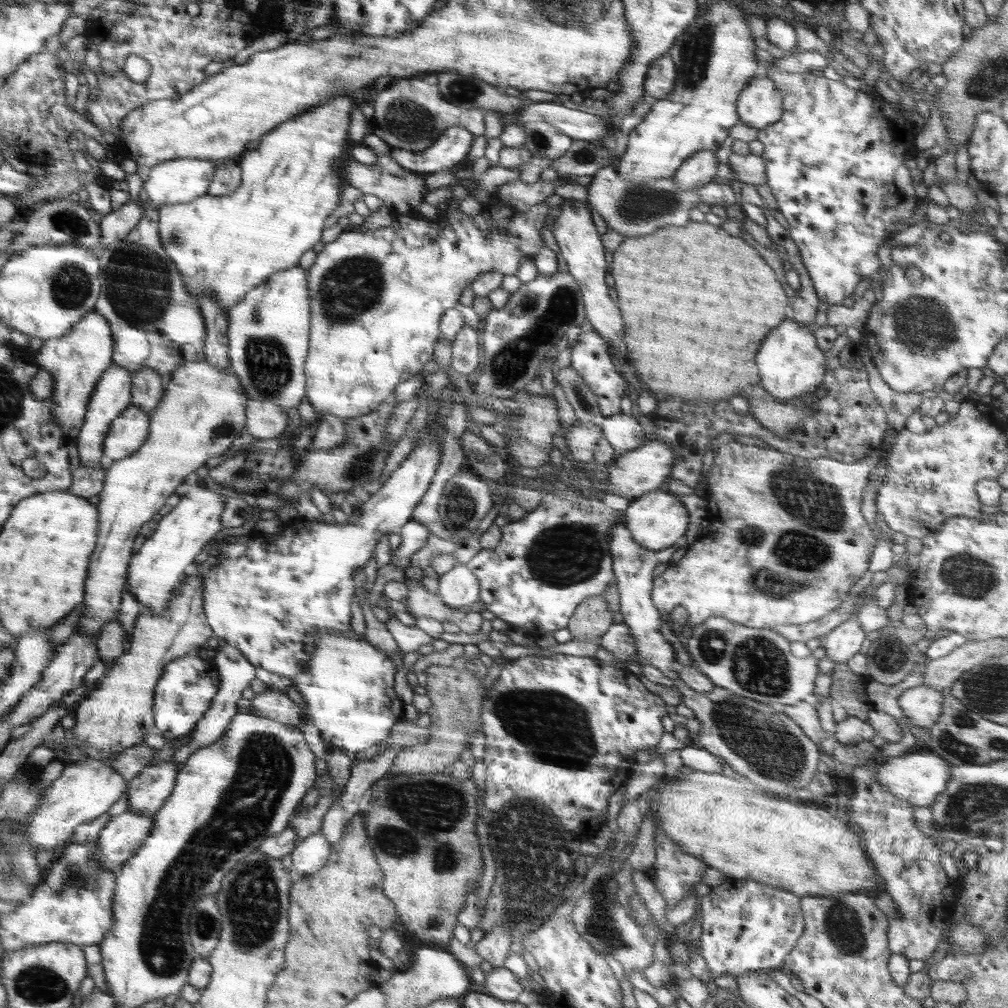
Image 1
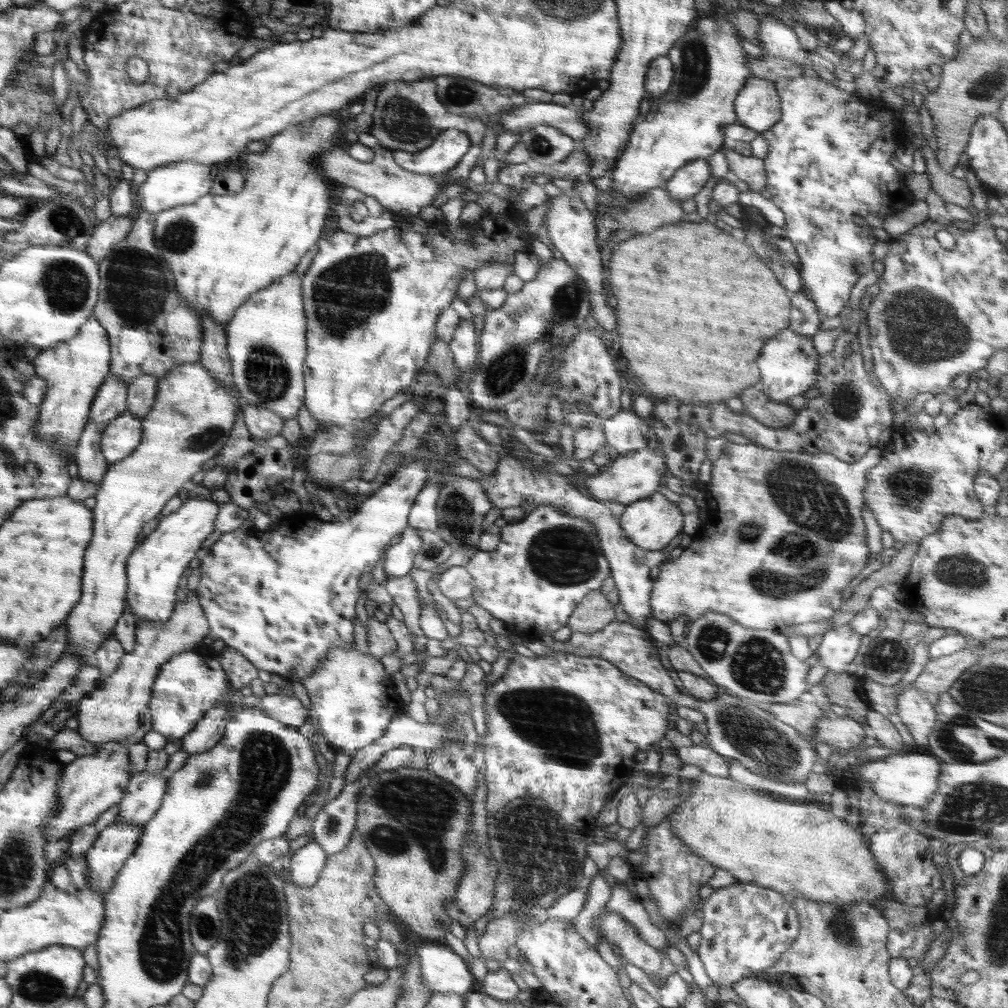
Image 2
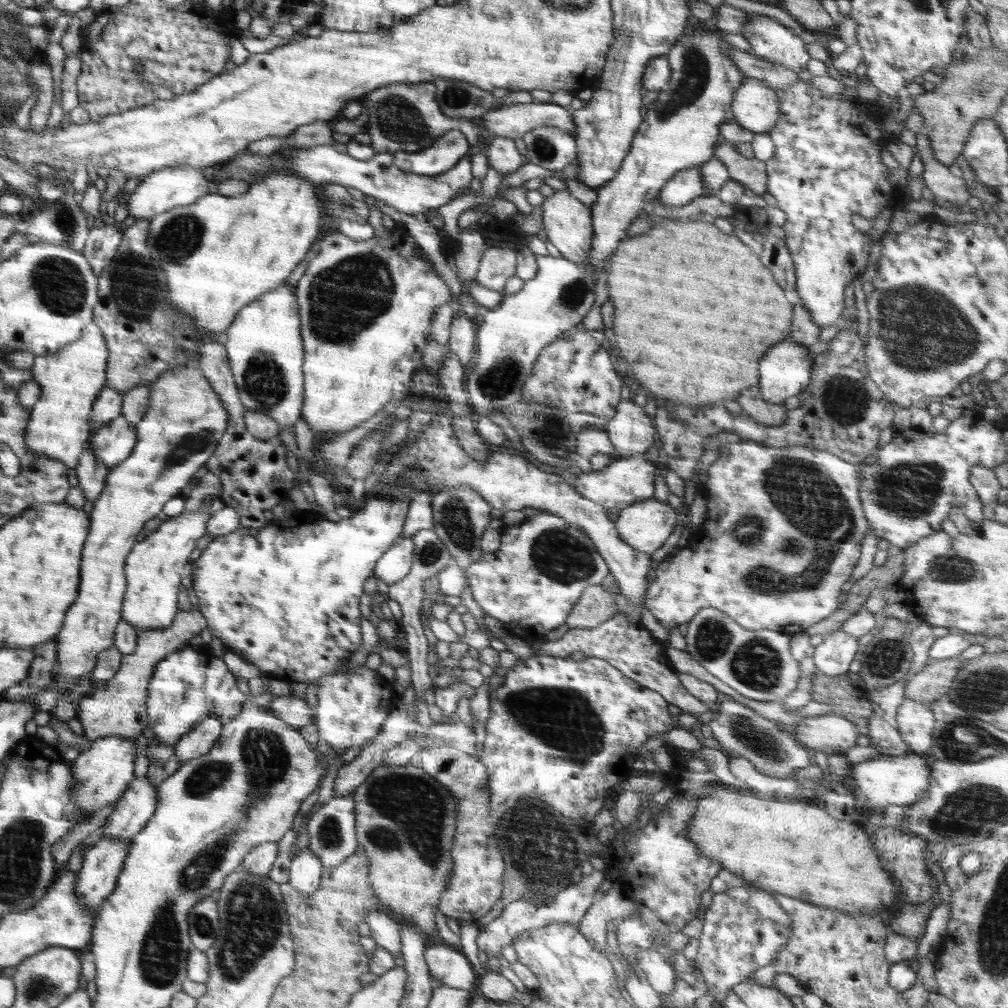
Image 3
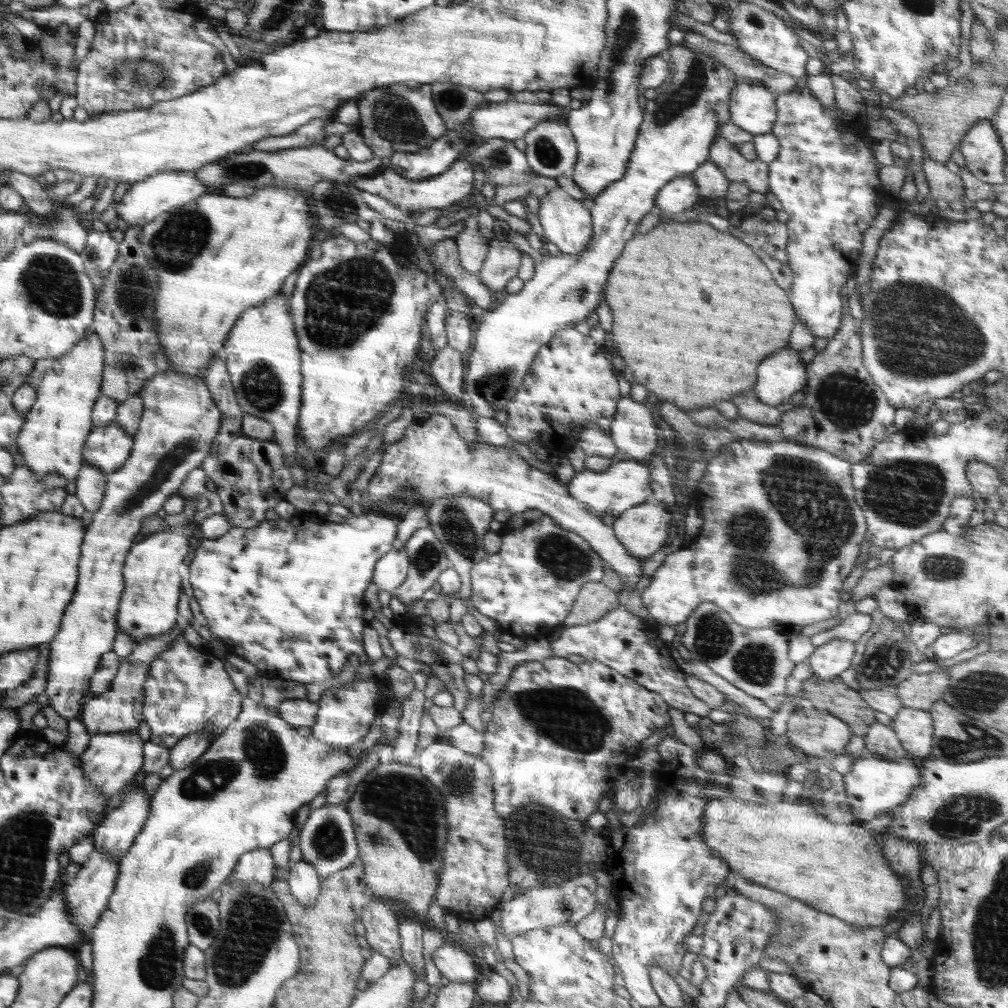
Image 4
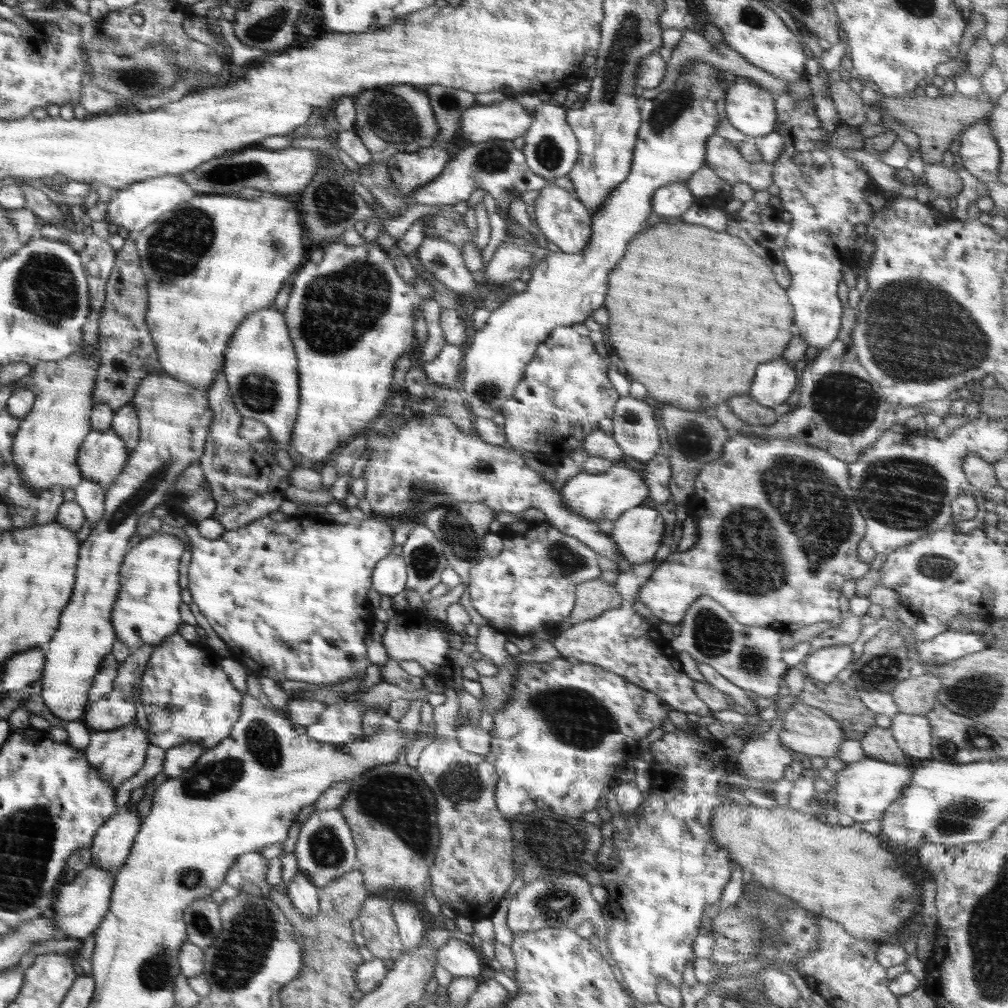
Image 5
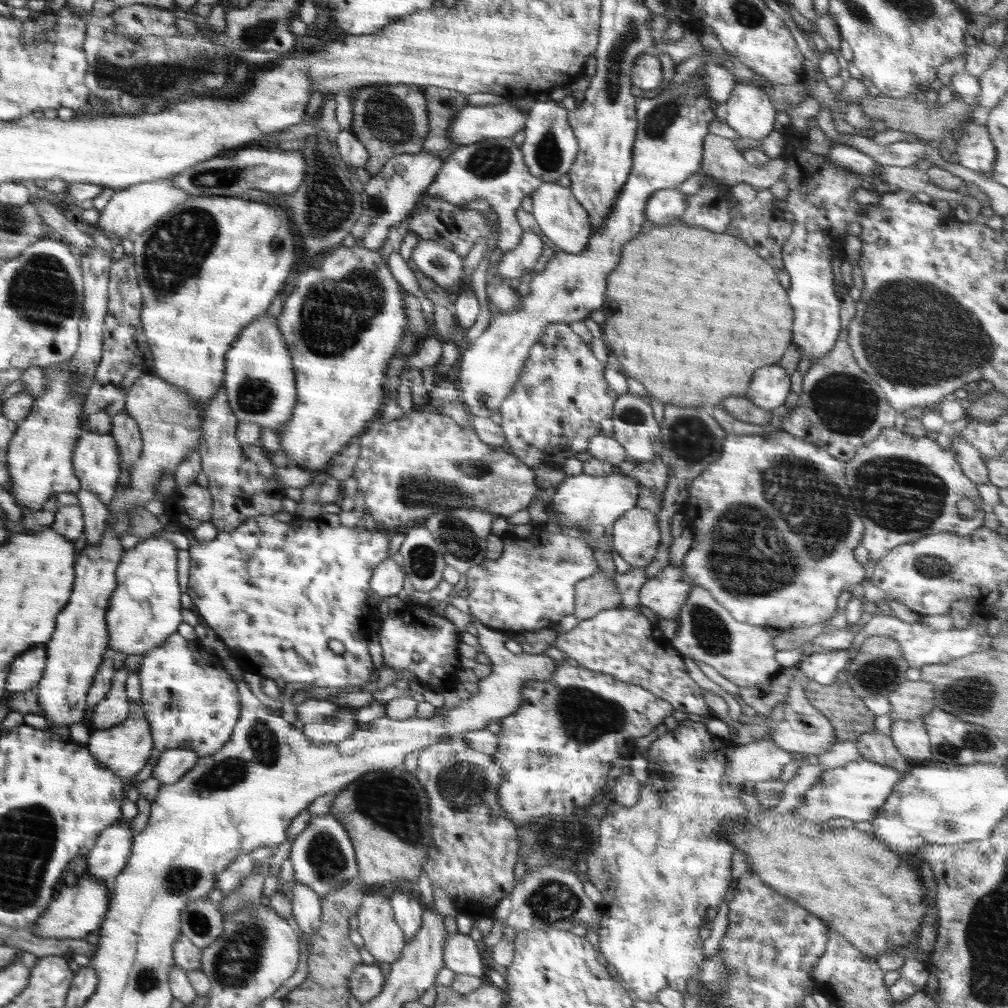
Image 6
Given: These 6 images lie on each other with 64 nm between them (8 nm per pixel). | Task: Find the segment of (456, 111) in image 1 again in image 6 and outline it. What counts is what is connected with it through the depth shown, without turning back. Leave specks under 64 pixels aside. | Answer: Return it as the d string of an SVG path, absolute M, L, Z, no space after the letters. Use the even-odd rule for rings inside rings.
M372 84L357 90L353 101L354 119L350 132L368 151L369 160L364 168L370 176L380 173L389 158L423 150L426 135L429 134L429 115L423 88L414 84Z

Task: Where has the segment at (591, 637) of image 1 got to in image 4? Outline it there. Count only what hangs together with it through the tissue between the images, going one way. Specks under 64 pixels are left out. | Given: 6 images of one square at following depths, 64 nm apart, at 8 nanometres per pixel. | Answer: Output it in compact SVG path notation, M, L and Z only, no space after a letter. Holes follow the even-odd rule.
M601 582L584 584L563 624L566 627L593 624L608 612L620 607L616 593Z

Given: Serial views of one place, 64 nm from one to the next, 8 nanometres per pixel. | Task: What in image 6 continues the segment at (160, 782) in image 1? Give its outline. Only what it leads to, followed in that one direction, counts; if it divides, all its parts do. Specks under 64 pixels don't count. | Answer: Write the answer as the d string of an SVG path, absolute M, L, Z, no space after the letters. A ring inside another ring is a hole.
M122 817L114 826L102 831L96 846L87 855L85 873L94 879L110 883L120 871L124 870L132 850L132 821Z

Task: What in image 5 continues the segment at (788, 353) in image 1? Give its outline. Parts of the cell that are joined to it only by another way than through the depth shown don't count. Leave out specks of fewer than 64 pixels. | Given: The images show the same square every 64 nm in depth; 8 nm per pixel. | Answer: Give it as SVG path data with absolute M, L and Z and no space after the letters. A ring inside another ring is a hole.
M780 356L756 368L756 380L750 388L750 397L767 407L787 402L787 398L800 386L794 365Z

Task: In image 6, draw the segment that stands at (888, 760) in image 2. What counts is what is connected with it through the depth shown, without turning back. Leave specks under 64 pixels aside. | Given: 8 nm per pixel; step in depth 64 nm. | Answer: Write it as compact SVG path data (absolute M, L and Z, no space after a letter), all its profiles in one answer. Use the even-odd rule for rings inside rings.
M860 758L845 766L822 772L817 781L804 794L804 803L792 813L814 823L826 822L828 818L849 818L854 823L872 821L886 802L893 788L905 777L898 769Z

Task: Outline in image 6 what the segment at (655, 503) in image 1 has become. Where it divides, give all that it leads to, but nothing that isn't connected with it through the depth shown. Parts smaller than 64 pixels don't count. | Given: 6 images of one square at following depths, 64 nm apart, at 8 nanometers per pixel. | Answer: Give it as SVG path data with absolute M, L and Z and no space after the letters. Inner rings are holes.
M636 506L614 522L608 539L632 568L645 568L661 543L658 524L659 518L653 512Z

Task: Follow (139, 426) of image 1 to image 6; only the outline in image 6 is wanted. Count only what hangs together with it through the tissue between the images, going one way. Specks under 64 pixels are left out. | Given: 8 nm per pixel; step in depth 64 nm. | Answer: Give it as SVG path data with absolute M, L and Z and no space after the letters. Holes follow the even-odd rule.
M85 432L73 454L73 464L81 479L81 488L98 494L109 511L120 476L118 456L118 443L110 432Z

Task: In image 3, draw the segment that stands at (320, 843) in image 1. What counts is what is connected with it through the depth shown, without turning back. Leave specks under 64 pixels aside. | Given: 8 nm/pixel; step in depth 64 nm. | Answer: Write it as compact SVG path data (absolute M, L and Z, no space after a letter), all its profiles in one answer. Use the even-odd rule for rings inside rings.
M304 847L300 850L290 866L288 880L290 886L304 895L312 895L321 881L323 865L319 861L320 858L317 858L317 854L312 849Z

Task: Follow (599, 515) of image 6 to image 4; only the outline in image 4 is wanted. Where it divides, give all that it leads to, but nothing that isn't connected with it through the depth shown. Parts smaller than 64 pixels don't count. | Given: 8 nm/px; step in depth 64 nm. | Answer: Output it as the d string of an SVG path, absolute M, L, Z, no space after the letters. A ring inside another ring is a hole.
M624 459L611 465L602 472L594 472L588 469L575 476L567 484L568 492L574 499L586 503L590 511L603 516L605 512L612 512L616 518L625 510L650 500L652 487L650 486L650 469L636 459Z

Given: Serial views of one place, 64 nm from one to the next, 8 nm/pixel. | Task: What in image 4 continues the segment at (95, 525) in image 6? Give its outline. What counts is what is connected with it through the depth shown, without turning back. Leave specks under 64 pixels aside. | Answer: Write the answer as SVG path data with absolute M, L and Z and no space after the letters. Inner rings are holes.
M83 463L76 482L75 495L80 499L80 503L84 505L84 510L93 514L98 512L98 508L104 502L108 484L109 477L106 476L105 472L92 467L92 463Z

